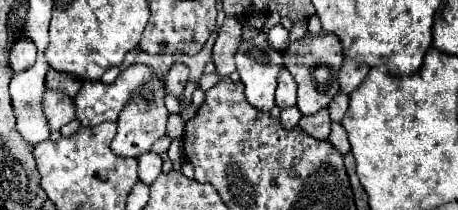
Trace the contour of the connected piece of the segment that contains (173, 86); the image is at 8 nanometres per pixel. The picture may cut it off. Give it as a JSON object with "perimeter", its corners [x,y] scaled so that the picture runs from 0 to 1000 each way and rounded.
{"perimeter":[[[380,295],[367,333],[367,352],[362,352],[362,381],[358,381],[362,390],[362,438],[393,467],[397,438],[402,438],[406,381],[410,381],[410,324],[397,295]]]}

